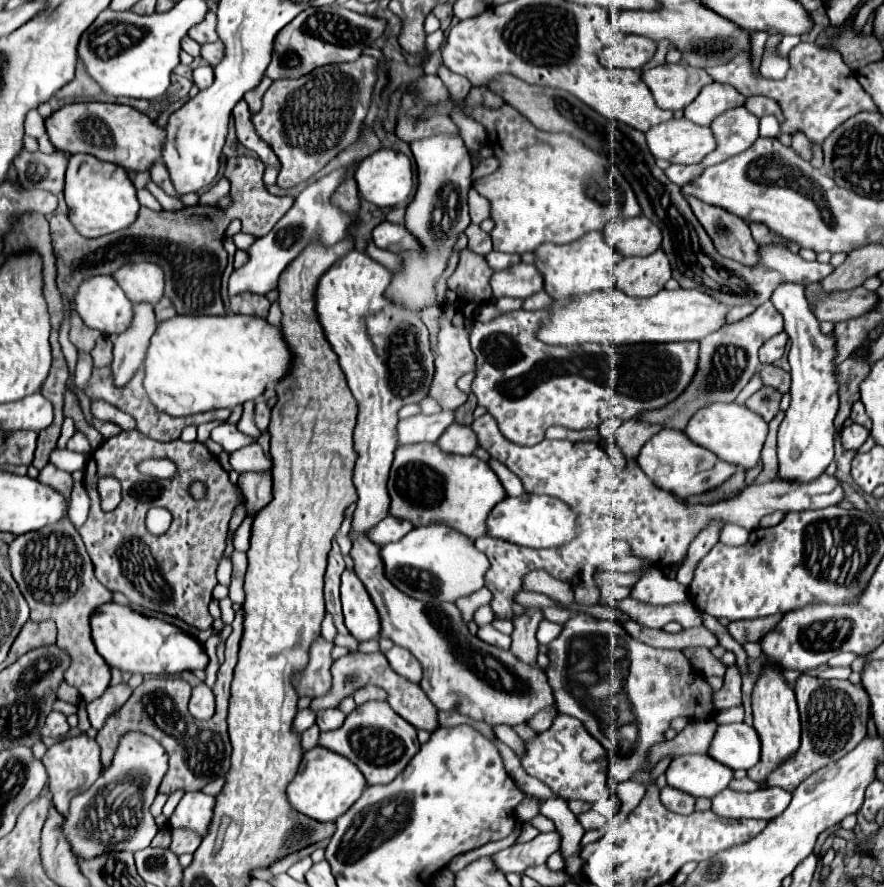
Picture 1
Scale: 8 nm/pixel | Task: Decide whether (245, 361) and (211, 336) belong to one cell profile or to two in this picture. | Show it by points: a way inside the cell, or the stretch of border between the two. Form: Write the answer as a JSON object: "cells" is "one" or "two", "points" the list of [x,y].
{"cells":"one","points":[[233,357]]}

